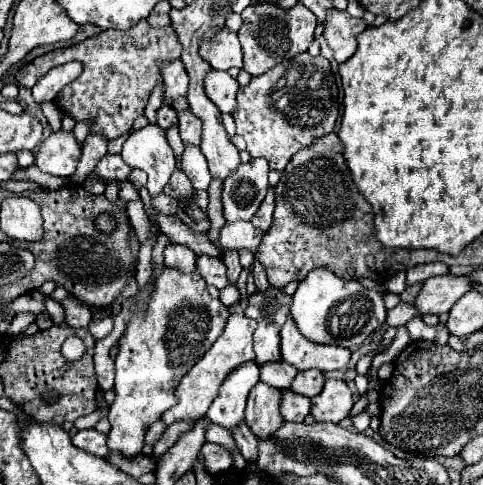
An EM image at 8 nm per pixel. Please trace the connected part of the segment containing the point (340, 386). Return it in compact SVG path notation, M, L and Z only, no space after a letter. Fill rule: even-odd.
M326 380L322 392L312 398L310 414L316 422L332 422L338 424L344 420L354 406L352 392L344 380Z

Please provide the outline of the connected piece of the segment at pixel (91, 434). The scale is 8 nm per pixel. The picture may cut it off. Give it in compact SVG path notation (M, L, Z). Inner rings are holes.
M94 428L90 430L80 430L76 436L72 436L72 444L80 450L86 450L90 454L96 454L100 458L108 456L108 446L106 446L106 436L96 432Z

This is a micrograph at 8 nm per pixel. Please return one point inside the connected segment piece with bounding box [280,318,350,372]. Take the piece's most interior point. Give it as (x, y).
(296, 350)

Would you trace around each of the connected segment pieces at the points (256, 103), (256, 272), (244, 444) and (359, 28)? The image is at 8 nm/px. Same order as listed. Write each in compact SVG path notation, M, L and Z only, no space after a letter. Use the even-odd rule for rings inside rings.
M302 52L288 62L276 64L270 72L252 78L248 86L242 86L238 90L238 106L232 116L236 122L236 134L246 140L246 150L250 152L250 156L262 156L268 160L270 170L282 172L296 150L312 144L316 138L322 138L334 130L338 118L338 88L330 70L330 62L324 56L312 56L308 52Z
M256 257L254 258L251 270L255 279L257 289L264 290L264 288L268 288L268 280L266 280L266 270L264 270L264 266L260 264Z
M240 422L238 426L234 426L230 430L230 434L236 440L236 446L242 452L242 456L246 460L256 460L256 440L258 438L252 434L252 430L246 426L246 422Z
M330 10L326 18L324 38L328 40L328 46L334 50L336 62L346 62L356 52L356 36L364 32L368 26L362 18L352 18L348 12Z

